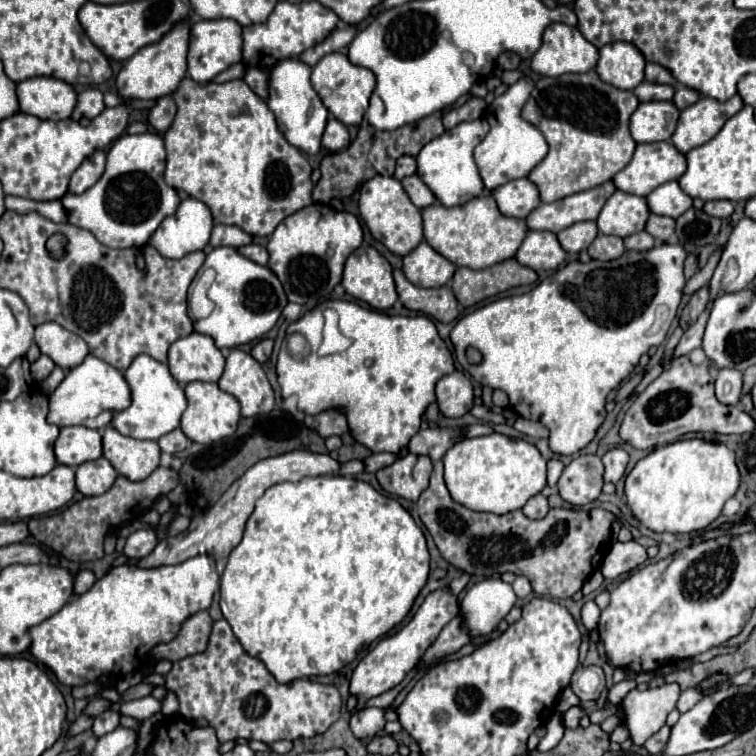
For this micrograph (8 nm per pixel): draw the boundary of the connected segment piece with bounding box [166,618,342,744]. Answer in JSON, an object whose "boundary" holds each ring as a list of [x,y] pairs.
{"boundary":[[[224,618],[214,622],[208,648],[202,654],[174,662],[166,676],[166,688],[178,696],[180,714],[186,720],[208,720],[208,724],[216,728],[220,742],[246,738],[272,744],[300,736],[312,738],[326,732],[328,726],[340,718],[342,706],[342,698],[334,686],[306,678],[288,684],[276,682],[258,658],[244,652]]]}

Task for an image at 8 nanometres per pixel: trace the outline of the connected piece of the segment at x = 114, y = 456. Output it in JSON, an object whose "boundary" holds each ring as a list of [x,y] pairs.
{"boundary":[[[106,426],[102,434],[104,456],[128,480],[146,480],[160,466],[160,446],[154,440],[136,440]]]}

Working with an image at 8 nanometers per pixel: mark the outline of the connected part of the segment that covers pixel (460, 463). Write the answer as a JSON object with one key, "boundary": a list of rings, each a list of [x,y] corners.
{"boundary":[[[492,432],[454,444],[444,454],[444,480],[458,504],[474,512],[508,514],[520,510],[534,494],[542,492],[546,486],[546,460],[534,444]]]}

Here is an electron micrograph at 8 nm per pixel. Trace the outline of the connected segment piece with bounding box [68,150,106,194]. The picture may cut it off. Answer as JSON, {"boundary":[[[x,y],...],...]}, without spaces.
{"boundary":[[[96,150],[94,154],[90,154],[80,166],[78,170],[72,174],[70,178],[70,192],[72,194],[82,194],[86,192],[90,186],[94,186],[94,182],[98,182],[98,178],[104,172],[104,162],[106,162],[106,152],[104,150]]]}

